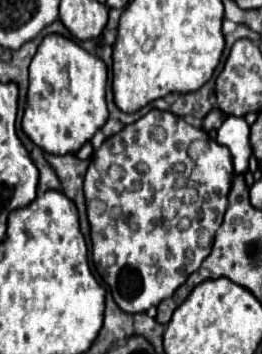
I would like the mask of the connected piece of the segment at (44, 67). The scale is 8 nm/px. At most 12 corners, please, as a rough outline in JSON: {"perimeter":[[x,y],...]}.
{"perimeter":[[62,34],[30,64],[22,130],[76,154],[106,124],[108,68]]}

